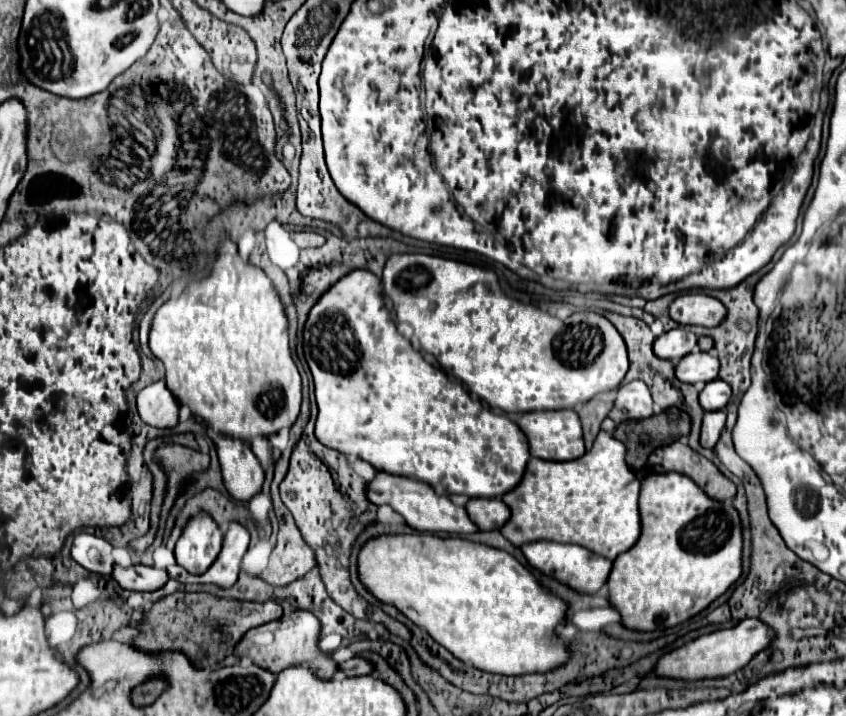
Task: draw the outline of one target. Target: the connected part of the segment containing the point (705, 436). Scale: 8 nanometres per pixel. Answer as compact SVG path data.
M723 410L705 412L703 428L701 428L701 446L703 448L715 448L715 442L719 440L723 426L725 426L725 412Z

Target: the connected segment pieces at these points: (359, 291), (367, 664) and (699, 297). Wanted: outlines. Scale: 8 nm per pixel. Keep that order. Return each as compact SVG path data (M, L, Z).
M355 270L353 274L347 274L335 286L331 286L319 298L319 302L313 306L313 310L309 312L311 318L305 324L305 354L307 354L307 364L311 368L311 374L313 374L315 398L317 398L317 406L319 406L319 416L317 416L317 424L315 424L317 440L321 444L325 444L327 448L333 448L333 450L337 450L341 454L347 454L347 456L361 458L361 460L369 462L379 472L407 476L407 478L417 478L417 480L421 480L421 482L425 482L429 486L443 486L449 494L465 494L469 498L501 498L503 494L513 490L521 482L521 478L525 474L527 462L531 458L529 442L527 442L525 434L505 414L493 414L479 400L473 400L459 382L451 382L441 370L435 370L431 364L427 364L423 360L423 356L417 350L413 350L411 342L405 340L397 332L395 322L391 320L391 314L387 312L387 308L383 304L383 296L377 292L379 288L381 288L381 280L377 276L373 276L367 270Z
M355 656L347 662L341 662L339 668L341 668L341 672L345 672L349 676L363 676L363 674L373 674L375 672L373 662L367 660L367 658L361 658L361 656Z
M679 294L671 306L669 316L677 324L699 324L699 326L717 326L725 318L725 306L707 294Z

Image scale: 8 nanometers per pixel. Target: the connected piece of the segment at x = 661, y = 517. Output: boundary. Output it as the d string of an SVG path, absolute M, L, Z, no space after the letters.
M667 472L667 474L651 474L651 476L643 476L641 478L641 498L639 498L639 512L641 512L641 536L637 540L637 544L619 554L619 558L615 558L613 562L613 570L609 574L609 600L611 604L621 612L621 622L627 628L633 630L655 630L655 628L671 628L677 626L685 620L689 620L691 616L699 614L701 610L705 610L715 598L719 598L721 594L725 594L743 574L743 530L741 530L741 516L735 510L733 502L715 502L713 498L707 498L707 494L703 494L703 490L699 490L699 486L695 486L695 482L679 472Z

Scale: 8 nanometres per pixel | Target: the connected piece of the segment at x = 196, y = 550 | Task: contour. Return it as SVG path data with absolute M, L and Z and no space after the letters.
M205 510L187 520L175 544L177 564L191 574L203 574L217 558L223 544L223 532L215 530L215 520Z

